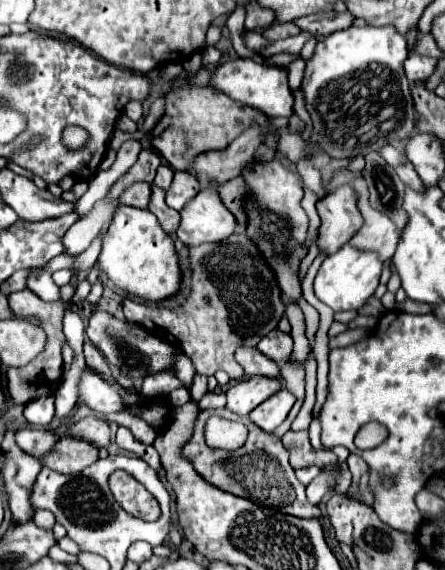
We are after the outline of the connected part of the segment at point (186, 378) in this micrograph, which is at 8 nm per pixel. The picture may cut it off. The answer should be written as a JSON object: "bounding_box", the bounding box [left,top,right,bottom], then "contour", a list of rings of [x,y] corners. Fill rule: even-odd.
{"bounding_box":[86,312,196,388],"contour":[[[102,312],[100,316],[92,316],[90,318],[88,328],[86,328],[86,334],[88,334],[90,342],[104,354],[104,358],[108,360],[110,366],[118,368],[122,374],[134,376],[134,380],[136,378],[146,378],[146,376],[156,374],[156,372],[172,370],[176,374],[176,378],[186,388],[192,386],[192,378],[196,374],[192,360],[184,352],[180,352],[178,348],[174,348],[172,344],[166,344],[164,340],[158,340],[154,336],[148,336],[144,340],[138,340],[136,336],[130,336],[128,322],[126,320],[116,320],[114,316],[108,316],[108,314]]]}

